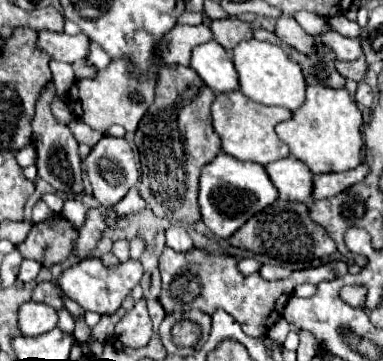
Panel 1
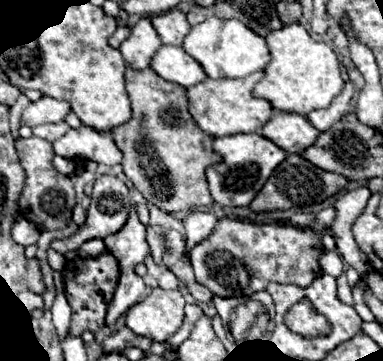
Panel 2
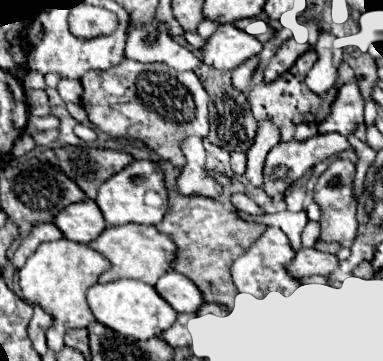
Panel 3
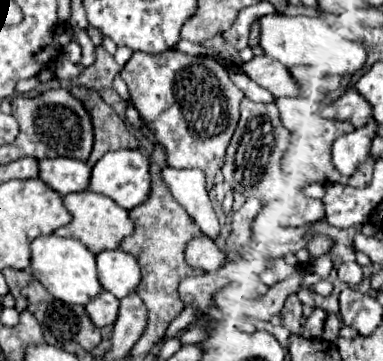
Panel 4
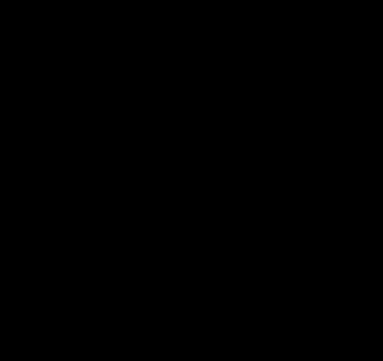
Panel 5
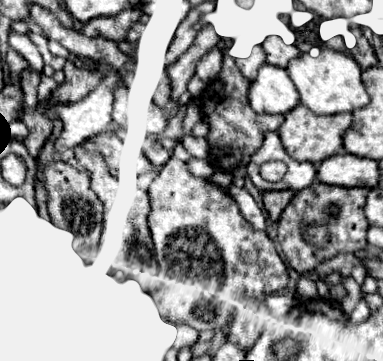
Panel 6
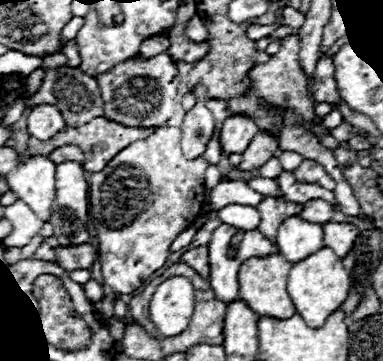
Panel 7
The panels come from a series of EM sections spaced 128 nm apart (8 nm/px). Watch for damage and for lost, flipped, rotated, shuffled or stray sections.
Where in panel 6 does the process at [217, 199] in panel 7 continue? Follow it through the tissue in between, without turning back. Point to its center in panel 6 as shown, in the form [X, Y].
[250, 208]

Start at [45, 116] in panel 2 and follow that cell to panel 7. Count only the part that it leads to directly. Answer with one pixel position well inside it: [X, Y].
[235, 135]

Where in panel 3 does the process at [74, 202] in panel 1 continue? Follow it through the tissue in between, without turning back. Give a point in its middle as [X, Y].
[303, 130]

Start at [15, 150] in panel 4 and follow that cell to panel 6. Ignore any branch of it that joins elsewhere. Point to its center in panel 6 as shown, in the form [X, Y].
[342, 209]

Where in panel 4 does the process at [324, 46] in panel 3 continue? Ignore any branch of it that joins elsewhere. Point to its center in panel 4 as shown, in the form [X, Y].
[349, 152]

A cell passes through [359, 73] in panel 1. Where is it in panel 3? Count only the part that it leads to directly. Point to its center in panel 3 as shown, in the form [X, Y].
[78, 338]

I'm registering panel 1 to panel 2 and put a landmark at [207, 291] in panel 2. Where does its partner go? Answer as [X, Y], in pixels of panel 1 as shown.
[159, 287]

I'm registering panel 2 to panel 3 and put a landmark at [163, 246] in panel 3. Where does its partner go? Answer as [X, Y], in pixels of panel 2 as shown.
[212, 112]

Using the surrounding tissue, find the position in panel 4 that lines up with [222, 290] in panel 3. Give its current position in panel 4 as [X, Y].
[166, 297]

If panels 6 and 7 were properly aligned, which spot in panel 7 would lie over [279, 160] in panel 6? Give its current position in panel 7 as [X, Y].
[232, 251]

